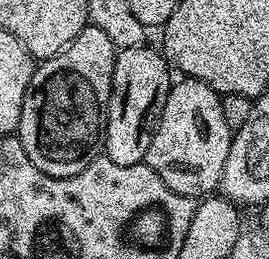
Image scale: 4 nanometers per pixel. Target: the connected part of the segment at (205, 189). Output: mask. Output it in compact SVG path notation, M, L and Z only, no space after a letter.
M180 79L180 83L179 80L172 82L171 92L165 97L165 105L155 120L145 162L173 193L198 200L218 188L233 132L225 125L225 117L221 114L219 92L205 85L202 79Z

